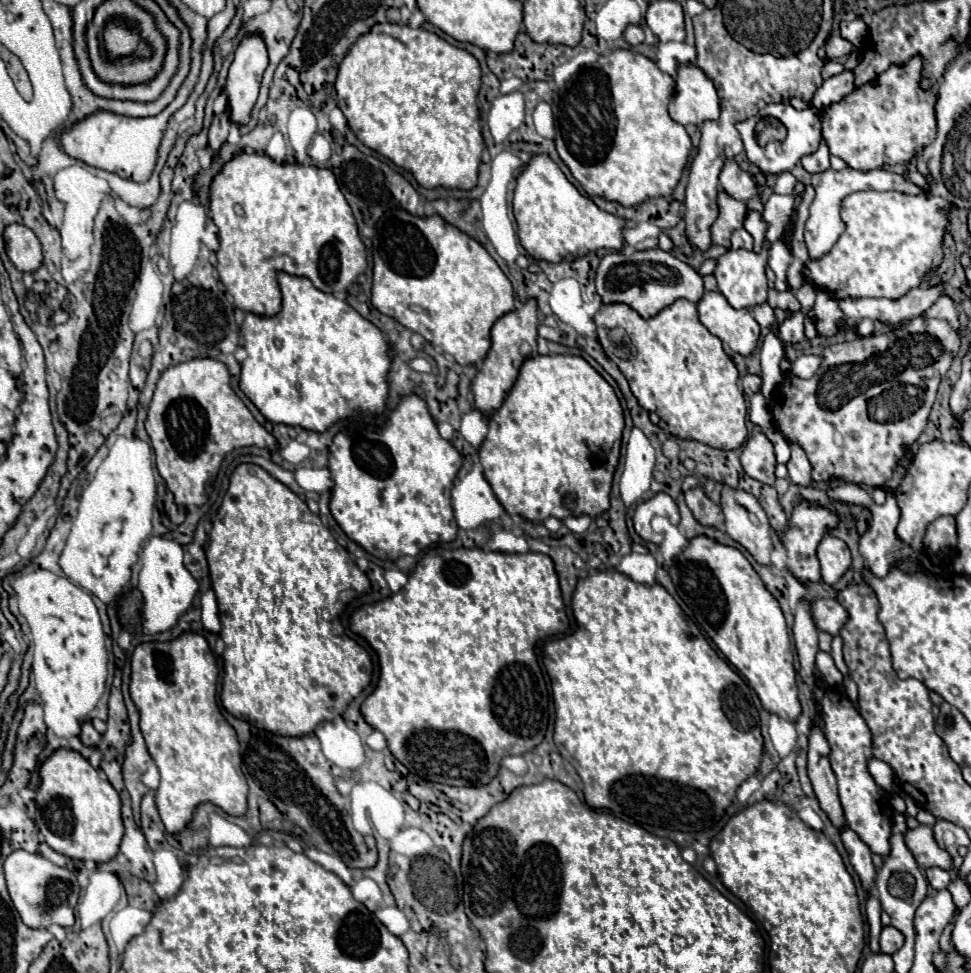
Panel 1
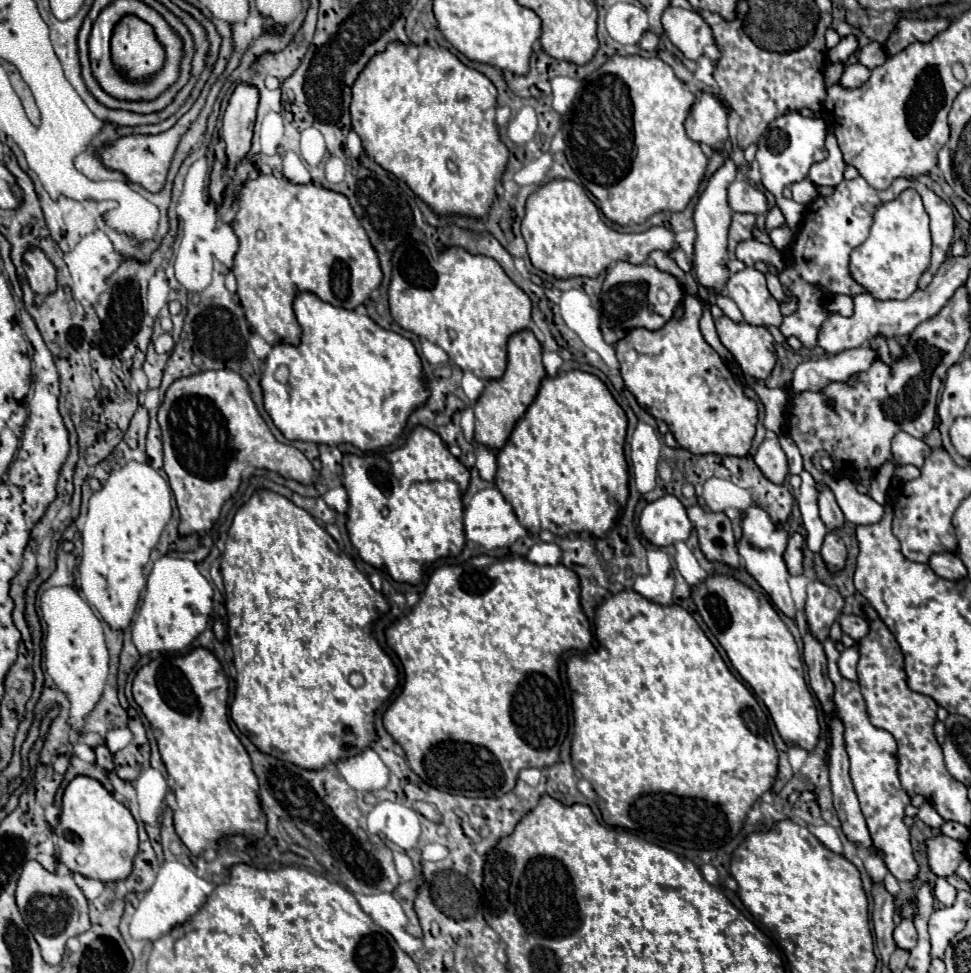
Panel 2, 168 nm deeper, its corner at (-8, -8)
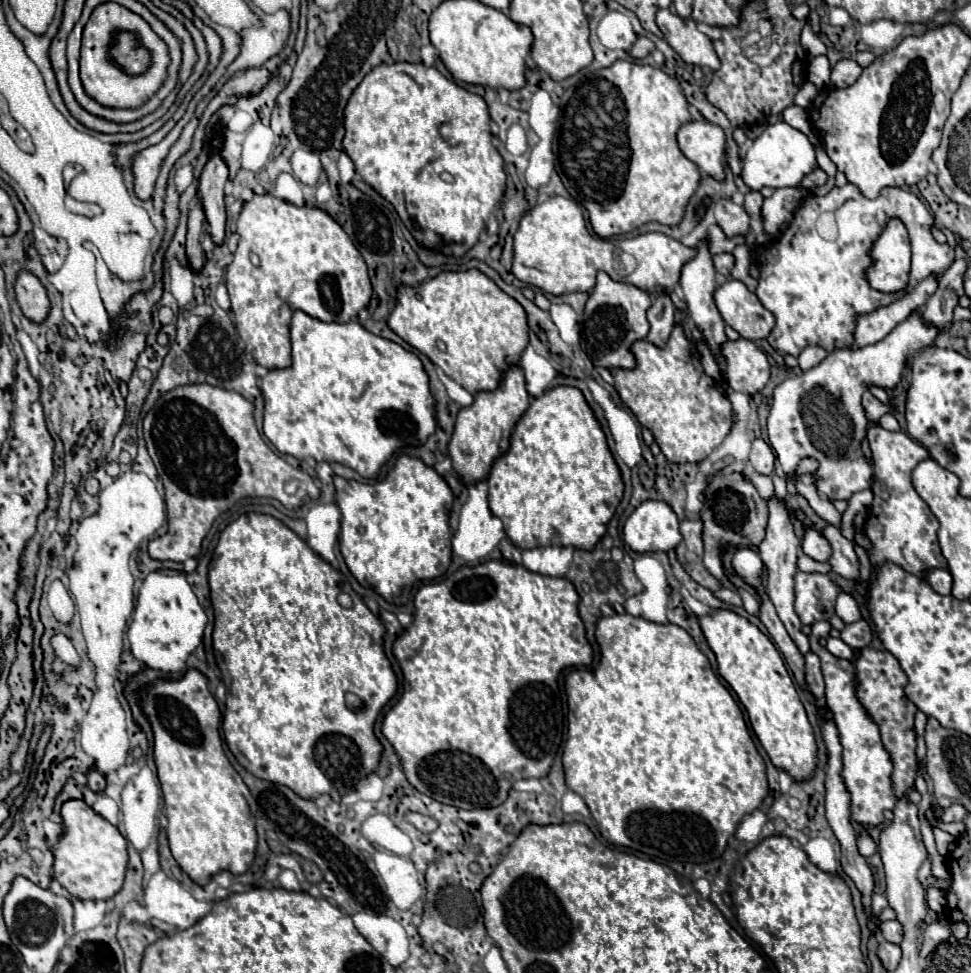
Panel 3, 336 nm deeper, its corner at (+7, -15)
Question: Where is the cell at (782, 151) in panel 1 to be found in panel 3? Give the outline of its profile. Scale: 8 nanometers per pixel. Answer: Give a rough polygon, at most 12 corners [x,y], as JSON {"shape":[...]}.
{"shape":[[779,121],[747,149],[753,191],[797,187],[817,169],[809,139]]}

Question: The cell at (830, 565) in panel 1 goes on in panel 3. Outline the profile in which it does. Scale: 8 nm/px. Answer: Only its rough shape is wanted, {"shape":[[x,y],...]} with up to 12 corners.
{"shape":[[805,531],[801,547],[811,559],[827,561],[827,539],[819,531]]}

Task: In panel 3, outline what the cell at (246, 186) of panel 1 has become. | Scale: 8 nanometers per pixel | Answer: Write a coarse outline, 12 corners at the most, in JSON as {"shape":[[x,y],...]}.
{"shape":[[243,203],[225,269],[247,353],[291,365],[295,309],[367,307],[361,253],[319,207]]}

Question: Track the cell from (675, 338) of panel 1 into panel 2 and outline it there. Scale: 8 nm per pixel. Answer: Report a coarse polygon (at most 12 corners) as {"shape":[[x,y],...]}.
{"shape":[[698,328],[614,346],[638,404],[692,454],[746,456],[756,402]]}

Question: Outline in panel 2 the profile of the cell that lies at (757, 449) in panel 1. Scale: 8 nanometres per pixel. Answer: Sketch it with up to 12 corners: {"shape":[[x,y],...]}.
{"shape":[[776,436],[764,438],[754,460],[768,480],[784,482],[788,460]]}

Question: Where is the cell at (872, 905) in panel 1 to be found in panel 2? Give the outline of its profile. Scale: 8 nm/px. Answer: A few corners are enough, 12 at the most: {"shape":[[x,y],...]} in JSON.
{"shape":[[872,852],[864,866],[872,882],[882,882],[888,874],[884,858]]}

